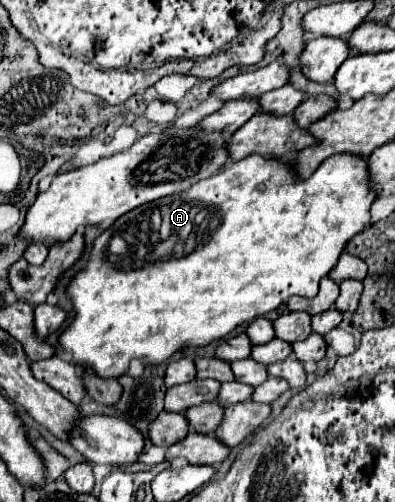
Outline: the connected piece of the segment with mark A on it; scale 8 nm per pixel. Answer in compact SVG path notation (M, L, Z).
M251 154L228 168L230 163L232 160L228 158L224 166L217 172L221 172L221 174L201 180L181 194L165 196L165 198L153 200L149 204L143 204L139 208L133 208L131 212L117 218L101 236L95 238L87 266L81 268L65 286L65 296L73 304L73 320L59 336L59 346L71 354L71 364L79 366L81 374L85 370L93 370L103 380L119 378L129 372L129 362L133 358L141 360L145 366L157 366L157 364L169 360L175 352L179 352L183 348L199 348L199 346L211 344L213 340L225 338L237 326L249 324L255 318L267 314L269 310L275 310L277 306L287 302L287 298L293 294L313 298L319 290L319 280L335 266L341 250L345 248L345 242L371 224L369 206L375 200L375 194L367 186L367 160L363 160L359 156L333 154L313 172L313 176L309 180L299 180L291 172L289 164L285 164L285 162L267 162L267 158L263 160L257 154Z

